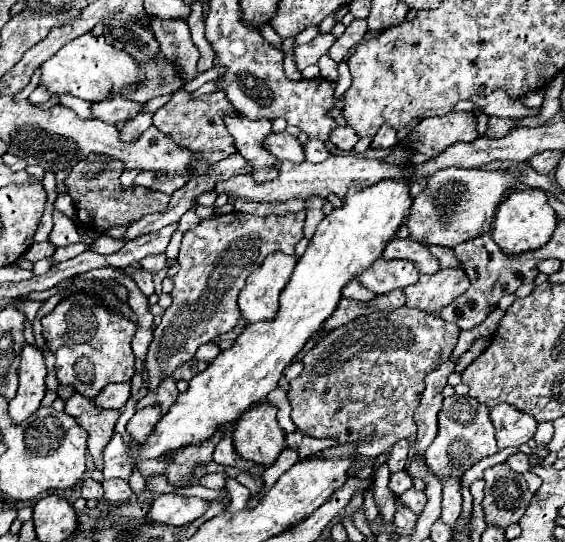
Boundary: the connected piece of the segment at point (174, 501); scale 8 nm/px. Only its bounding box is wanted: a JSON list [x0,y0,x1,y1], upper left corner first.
[148,494,208,526]

